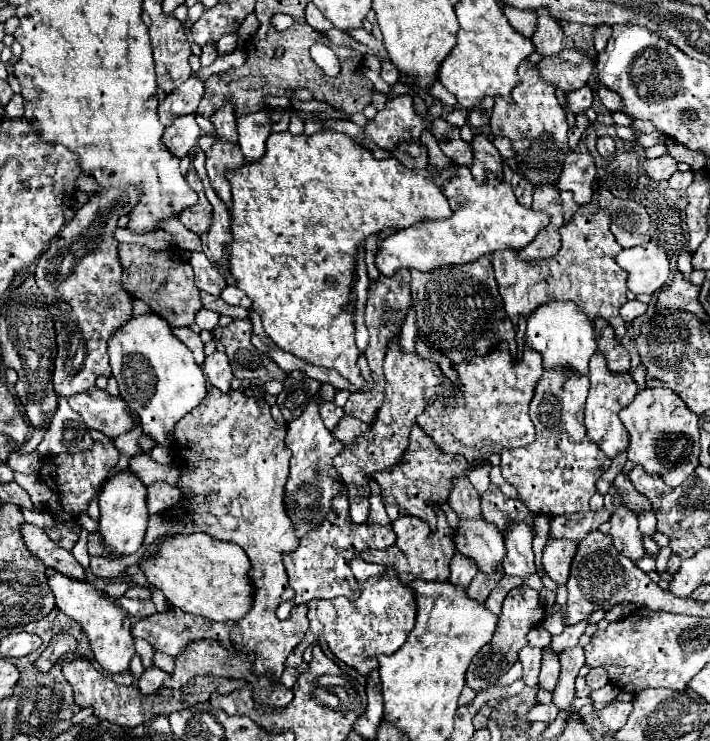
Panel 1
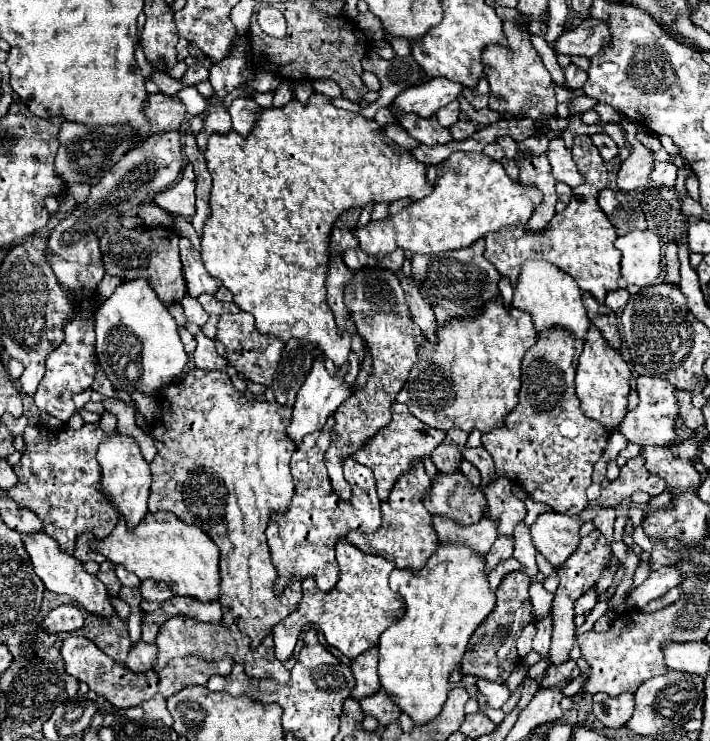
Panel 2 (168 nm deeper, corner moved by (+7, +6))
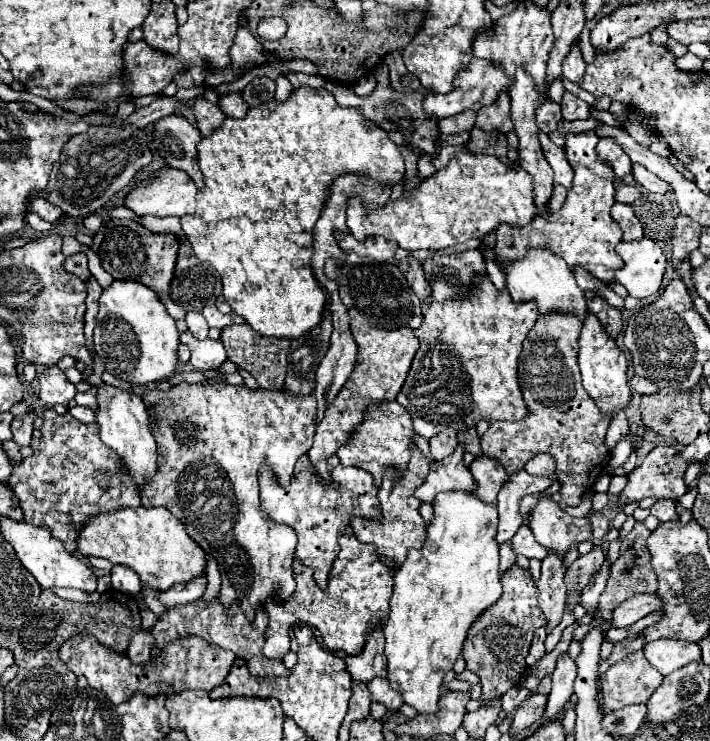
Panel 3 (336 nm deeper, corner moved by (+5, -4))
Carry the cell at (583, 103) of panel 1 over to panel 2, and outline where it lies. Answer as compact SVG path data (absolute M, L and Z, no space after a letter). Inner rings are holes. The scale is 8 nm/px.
M570 63L570 65L566 67L564 75L566 75L566 87L570 87L570 89L574 89L574 91L580 91L580 89L584 87L584 83L586 83L586 77L588 77L588 75L586 75L580 67L576 67L574 63Z

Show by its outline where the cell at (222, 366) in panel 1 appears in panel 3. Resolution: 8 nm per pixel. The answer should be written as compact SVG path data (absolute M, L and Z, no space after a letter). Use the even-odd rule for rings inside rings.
M190 331L180 333L180 343L188 345L190 349L190 365L198 371L212 371L218 369L226 361L226 349L222 341L212 339L194 339Z

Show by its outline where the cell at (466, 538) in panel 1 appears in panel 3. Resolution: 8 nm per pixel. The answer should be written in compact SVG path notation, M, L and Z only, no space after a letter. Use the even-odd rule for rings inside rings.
M458 445L456 451L452 455L448 455L448 459L432 461L424 483L414 491L414 495L420 501L432 503L436 493L440 493L440 491L454 491L454 489L474 491L476 483L468 471L468 467L462 463L462 457L464 457L464 445Z

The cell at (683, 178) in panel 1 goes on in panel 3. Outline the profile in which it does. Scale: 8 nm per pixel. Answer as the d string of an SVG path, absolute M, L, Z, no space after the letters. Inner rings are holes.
M634 165L634 171L632 171L632 177L638 185L642 185L644 189L652 191L652 193L668 193L668 183L664 183L660 177L656 177L654 173L646 171L642 165Z

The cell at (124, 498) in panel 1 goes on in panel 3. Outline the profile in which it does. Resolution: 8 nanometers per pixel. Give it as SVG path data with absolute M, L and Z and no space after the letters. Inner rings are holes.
M98 385L98 411L96 411L96 423L100 427L100 439L122 457L124 465L130 469L132 479L142 485L152 479L156 473L156 441L150 433L150 415L146 411L146 405L142 399L130 391L122 391L112 385Z

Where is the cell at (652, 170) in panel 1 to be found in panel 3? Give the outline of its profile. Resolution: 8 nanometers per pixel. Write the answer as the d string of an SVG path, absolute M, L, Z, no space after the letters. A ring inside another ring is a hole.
M622 185L618 191L616 191L616 203L626 203L626 205L632 205L636 199L640 199L640 187L638 185Z

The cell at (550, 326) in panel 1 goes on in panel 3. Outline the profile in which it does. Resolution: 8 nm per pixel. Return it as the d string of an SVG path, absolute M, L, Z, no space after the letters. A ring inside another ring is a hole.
M532 249L524 259L508 263L504 269L506 275L506 289L510 291L514 301L530 301L534 299L538 303L538 309L542 315L550 311L562 311L562 313L576 313L580 319L586 317L586 299L584 291L576 287L574 273L566 267L564 259L560 259L554 251L548 249Z

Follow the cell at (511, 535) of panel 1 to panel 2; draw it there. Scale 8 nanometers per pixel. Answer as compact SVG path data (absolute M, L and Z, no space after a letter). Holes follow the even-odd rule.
M496 477L488 487L484 487L484 497L488 501L486 517L496 521L498 535L512 537L514 527L526 517L526 503L512 493L512 481Z

